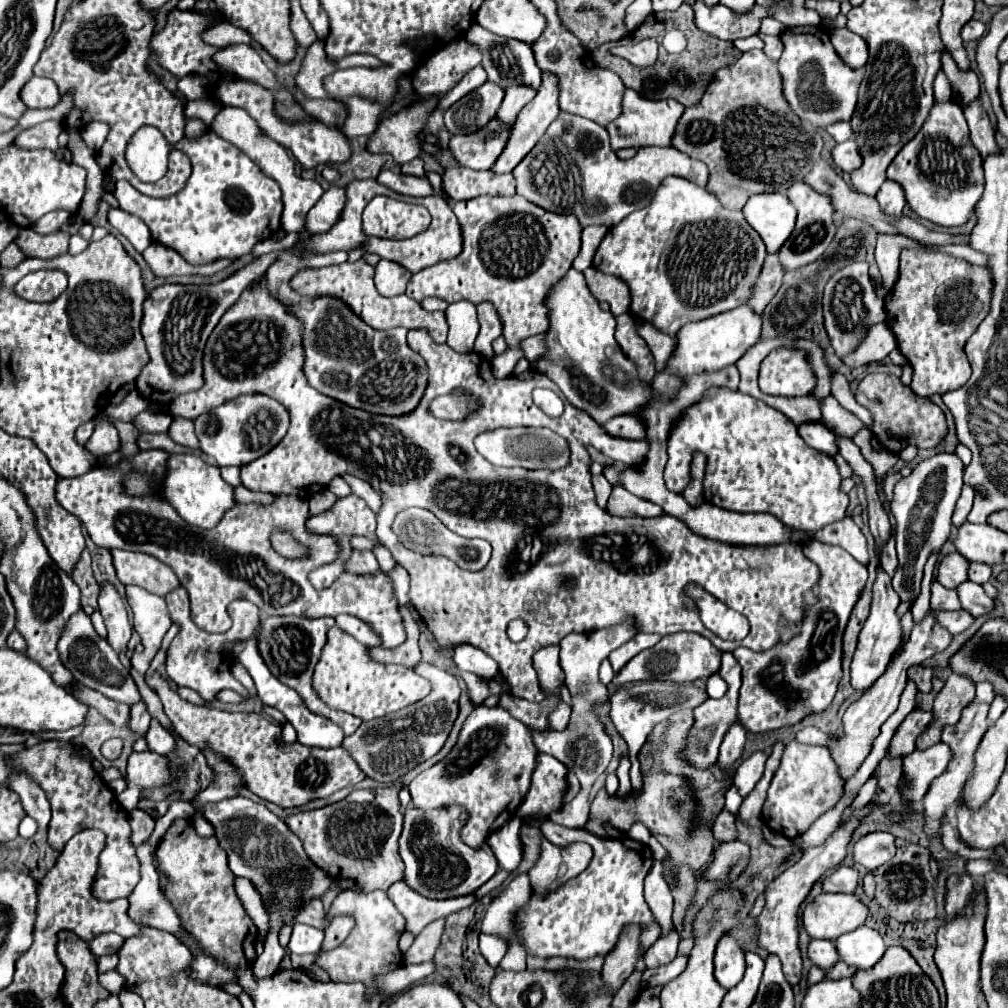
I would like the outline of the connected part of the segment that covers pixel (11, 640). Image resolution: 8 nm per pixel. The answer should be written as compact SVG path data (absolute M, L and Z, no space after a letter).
M14 630L14 632L8 636L6 644L8 644L8 648L18 650L18 652L24 652L24 650L26 650L26 640L24 640L24 636L22 636L18 630Z

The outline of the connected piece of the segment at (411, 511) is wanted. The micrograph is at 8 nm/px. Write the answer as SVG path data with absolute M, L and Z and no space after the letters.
M408 508L408 510L400 512L394 520L392 530L396 532L398 540L402 544L406 544L406 548L418 550L420 554L444 554L464 570L482 570L490 560L492 546L486 540L462 538L462 536L450 532L446 526L442 526L442 522L434 514L430 514L428 510L422 510L422 508Z

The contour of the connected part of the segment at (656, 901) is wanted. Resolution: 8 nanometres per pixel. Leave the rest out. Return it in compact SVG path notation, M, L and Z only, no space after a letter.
M648 840L648 848L652 850L652 868L646 876L646 886L644 886L644 894L646 894L646 902L654 914L654 918L658 920L660 928L662 928L662 938L668 936L674 930L672 924L672 894L668 884L662 878L662 860L668 856L668 852L654 840Z

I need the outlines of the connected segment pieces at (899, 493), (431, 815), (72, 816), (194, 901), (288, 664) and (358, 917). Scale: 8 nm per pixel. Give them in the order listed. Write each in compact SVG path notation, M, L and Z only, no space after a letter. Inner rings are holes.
M936 454L922 460L908 478L902 478L894 488L892 514L898 522L896 550L898 550L898 570L892 578L894 590L900 594L902 602L916 600L920 594L922 570L932 554L932 550L942 548L952 530L952 512L962 490L964 466L956 454Z
M454 806L434 812L422 812L418 808L406 810L398 852L404 862L404 882L418 894L426 898L454 898L470 894L496 874L498 862L494 860L490 846L482 844L482 848L468 848L460 838L462 824L466 824L466 808Z
M48 740L32 748L14 754L14 764L30 772L32 778L44 788L52 806L52 820L48 824L48 842L52 848L62 850L66 842L86 828L98 828L106 834L106 848L100 854L100 868L94 882L94 894L100 900L128 898L140 880L140 864L136 850L130 844L130 826L126 822L126 810L120 808L116 796L106 786L102 776L92 768L92 758L80 754L82 746L74 742Z
M176 820L158 844L156 854L162 870L166 872L166 880L160 880L162 890L174 904L184 928L206 948L206 952L192 950L194 964L190 968L190 976L212 986L234 982L234 972L226 970L220 962L226 960L232 966L250 966L256 958L254 942L258 928L236 896L234 874L228 868L226 852L222 852L214 836L202 838L194 832L188 820Z
M262 614L262 624L258 624L254 636L258 640L258 652L260 656L264 658L268 670L286 686L294 688L306 702L306 706L320 714L320 716L326 716L328 720L332 720L334 724L338 724L346 736L350 736L352 732L358 730L358 726L362 724L362 720L358 720L356 716L352 714L346 714L342 710L334 710L330 706L326 706L320 696L314 692L314 686L312 686L312 672L314 672L314 666L318 664L320 660L320 654L322 654L322 648L328 640L328 630L334 626L334 618L302 618L302 616L266 616Z
M344 890L334 902L332 910L328 912L328 920L340 914L350 914L356 920L354 930L342 942L336 950L320 954L316 964L320 964L334 982L364 982L372 984L380 974L386 974L394 968L400 968L402 952L398 948L398 938L404 932L404 920L402 914L396 910L392 900L386 896L386 892L376 890L370 894L358 894L354 890ZM384 966L384 968L382 968Z

